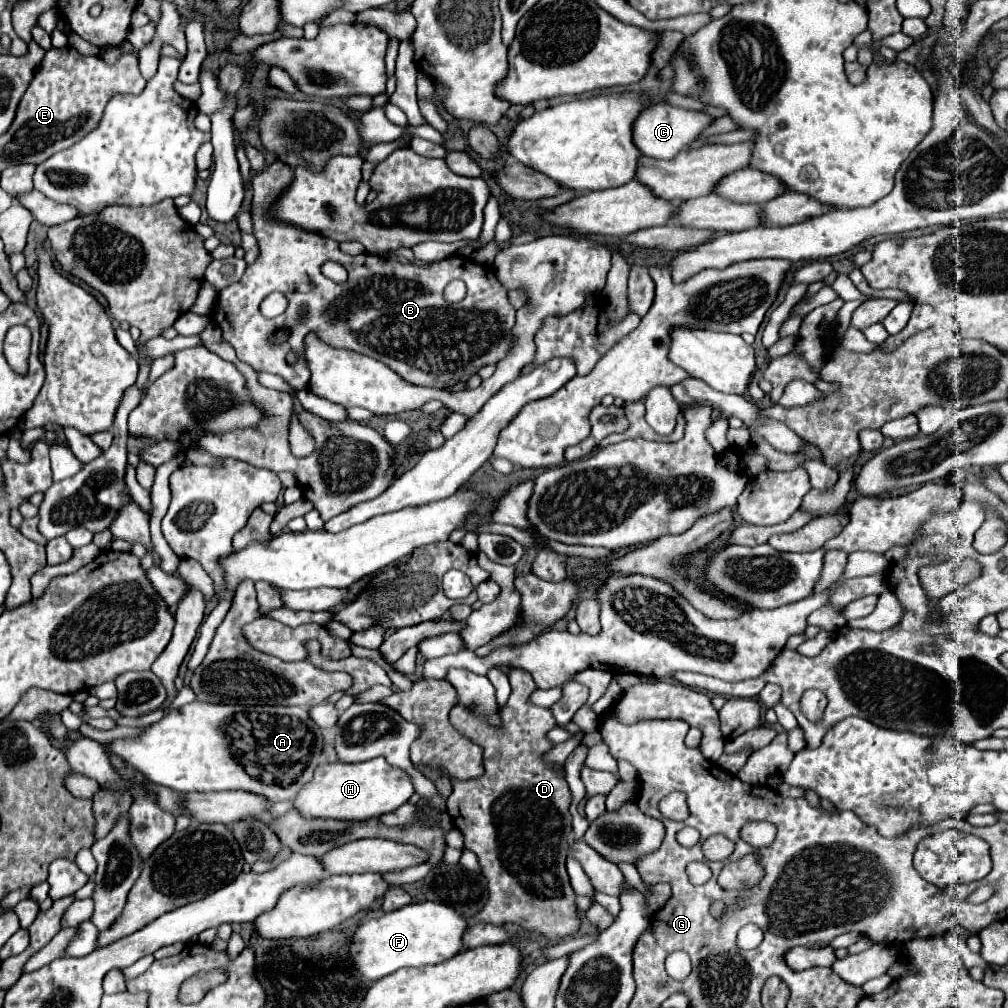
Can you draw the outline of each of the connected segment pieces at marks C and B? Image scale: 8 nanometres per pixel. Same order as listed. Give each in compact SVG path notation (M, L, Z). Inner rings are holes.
M658 103L658 105L652 105L650 109L644 109L640 113L640 117L636 119L636 123L634 123L634 141L636 141L636 147L646 157L670 161L686 145L690 145L694 139L698 139L702 135L702 131L708 125L712 125L712 121L714 121L714 117L710 117L706 113L688 111L688 109L682 109L682 107L668 105L668 103Z
M274 161L264 173L254 177L252 221L260 253L256 261L246 267L240 281L220 291L214 307L212 319L240 361L252 365L256 371L284 377L297 391L306 389L310 369L304 358L304 339L308 333L316 333L326 345L350 349L386 363L414 385L444 389L468 381L480 367L498 363L508 355L516 311L508 301L508 289L500 285L490 265L478 265L460 255L450 255L426 267L398 263L370 253L350 257L338 249L336 241L320 233L266 217L268 207L290 181L292 171L280 161ZM326 261L338 261L348 271L348 281L338 285L326 279L320 271ZM452 279L466 283L466 297L460 303L448 303L444 299L444 289ZM272 291L286 295L288 309L280 317L266 319L258 307ZM300 307L306 309L302 321L298 317ZM274 331L288 331L286 341L270 343ZM288 351L298 356L294 365L286 363Z

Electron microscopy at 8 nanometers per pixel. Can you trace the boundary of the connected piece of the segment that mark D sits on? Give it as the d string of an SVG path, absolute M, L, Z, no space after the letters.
M510 669L508 679L512 685L512 693L502 707L500 713L500 729L492 729L492 725L484 725L480 717L472 717L464 705L454 705L450 711L452 725L478 743L484 749L484 775L478 779L452 779L453 791L448 797L446 809L452 817L454 825L464 835L464 847L474 851L480 863L482 873L488 877L488 903L486 907L470 919L470 925L476 921L488 923L518 923L528 931L536 931L550 941L574 937L582 925L576 909L576 893L570 887L570 877L566 873L566 857L570 851L570 837L572 837L572 815L570 803L572 793L566 783L566 771L562 767L546 763L542 757L548 753L554 743L546 739L546 733L556 727L556 719L550 709L536 707L530 703L530 695L536 691L536 683L532 681L530 673L524 669Z

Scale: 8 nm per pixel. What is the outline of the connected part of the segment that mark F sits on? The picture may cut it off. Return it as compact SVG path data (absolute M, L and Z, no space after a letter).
M434 901L410 903L392 913L372 915L354 933L356 937L350 959L354 967L370 981L378 981L404 967L436 965L462 951L462 937L468 929L466 919L468 917L456 913L456 909Z

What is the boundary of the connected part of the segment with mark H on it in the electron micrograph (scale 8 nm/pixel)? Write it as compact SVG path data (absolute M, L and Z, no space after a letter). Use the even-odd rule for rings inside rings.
M376 757L364 763L322 763L316 767L314 777L296 795L296 809L304 817L328 817L342 821L364 821L390 813L416 793L412 779L402 769L388 765L384 757Z

